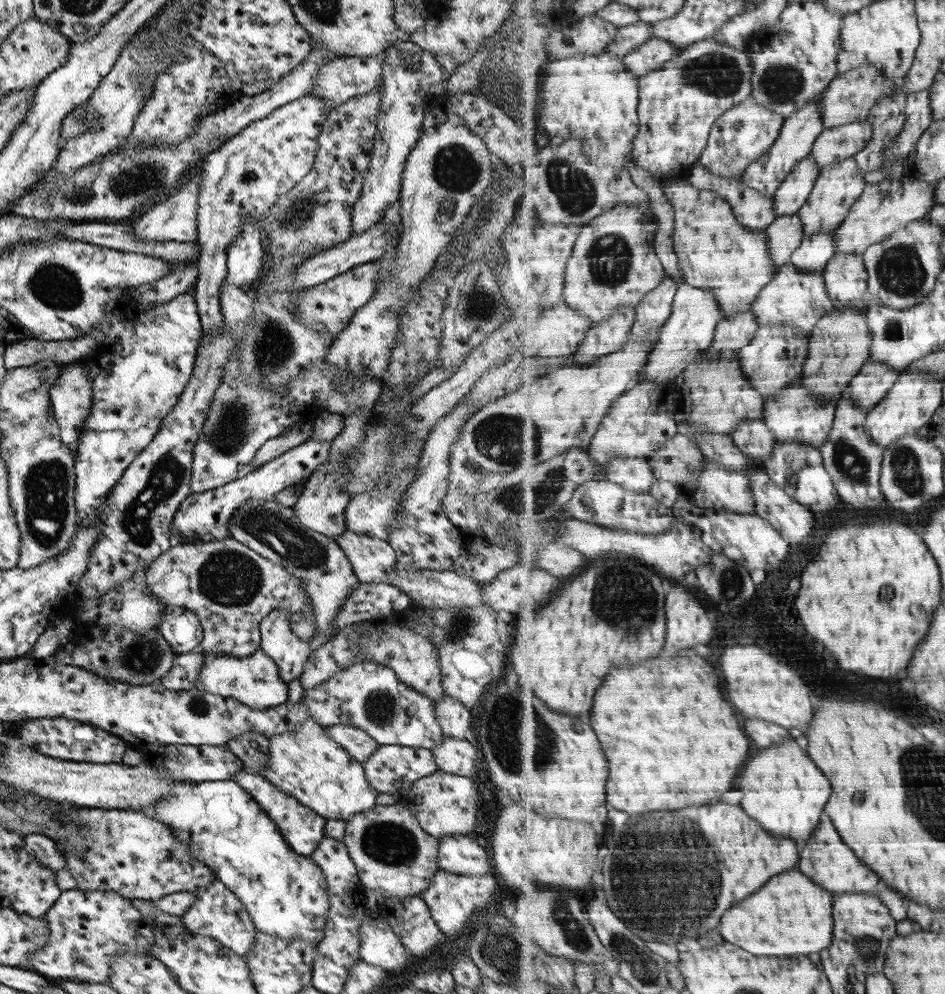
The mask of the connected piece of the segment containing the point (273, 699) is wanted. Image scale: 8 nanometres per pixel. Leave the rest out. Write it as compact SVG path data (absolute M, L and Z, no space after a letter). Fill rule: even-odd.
M257 647L254 653L239 658L217 653L203 653L202 665L198 670L194 688L223 698L232 698L251 710L283 704L287 698L287 685L280 679L273 661Z

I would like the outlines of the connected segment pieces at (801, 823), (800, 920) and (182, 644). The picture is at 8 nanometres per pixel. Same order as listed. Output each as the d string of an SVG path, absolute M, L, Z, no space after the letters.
M787 739L786 743L774 746L753 754L751 764L743 768L743 782L739 788L745 796L741 804L747 814L759 820L769 832L793 838L797 842L808 841L817 831L825 804L830 802L833 794L831 781L795 739Z
M789 870L771 879L747 902L735 904L723 916L719 933L730 944L747 948L755 956L787 957L820 954L831 947L835 938L834 893L817 884L801 870Z
M172 607L164 613L157 631L177 654L198 650L202 630L197 617L186 608Z

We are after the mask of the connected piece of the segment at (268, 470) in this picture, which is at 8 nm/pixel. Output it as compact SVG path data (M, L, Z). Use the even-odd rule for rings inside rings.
M308 438L299 446L283 452L280 456L252 470L242 478L236 478L212 490L190 494L175 509L170 522L171 534L176 538L177 543L198 543L230 537L227 523L237 507L245 504L249 498L259 500L259 502L273 501L275 494L283 488L304 482L317 466L327 460L331 444L333 444L333 440L327 442Z

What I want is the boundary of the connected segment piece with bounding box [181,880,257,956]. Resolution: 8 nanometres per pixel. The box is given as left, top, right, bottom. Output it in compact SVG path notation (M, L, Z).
M219 880L205 889L192 890L193 905L181 916L181 923L190 933L207 936L223 947L229 948L235 954L245 956L250 954L250 948L255 940L255 926L243 909L238 898Z

